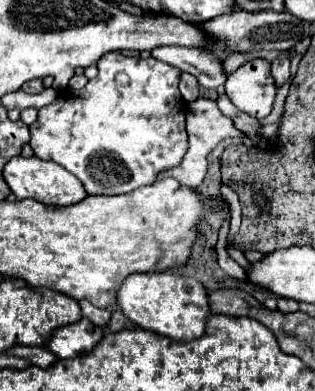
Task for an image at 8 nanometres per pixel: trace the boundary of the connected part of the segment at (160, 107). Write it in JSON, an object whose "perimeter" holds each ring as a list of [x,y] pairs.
{"perimeter":[[[106,53],[96,63],[98,75],[80,91],[66,87],[58,91],[56,101],[38,111],[38,119],[30,125],[30,147],[44,161],[54,161],[76,175],[88,195],[122,195],[138,187],[152,185],[162,171],[176,167],[188,151],[188,135],[184,125],[186,103],[180,99],[180,69],[168,67],[158,59],[136,59],[122,53]]]}

